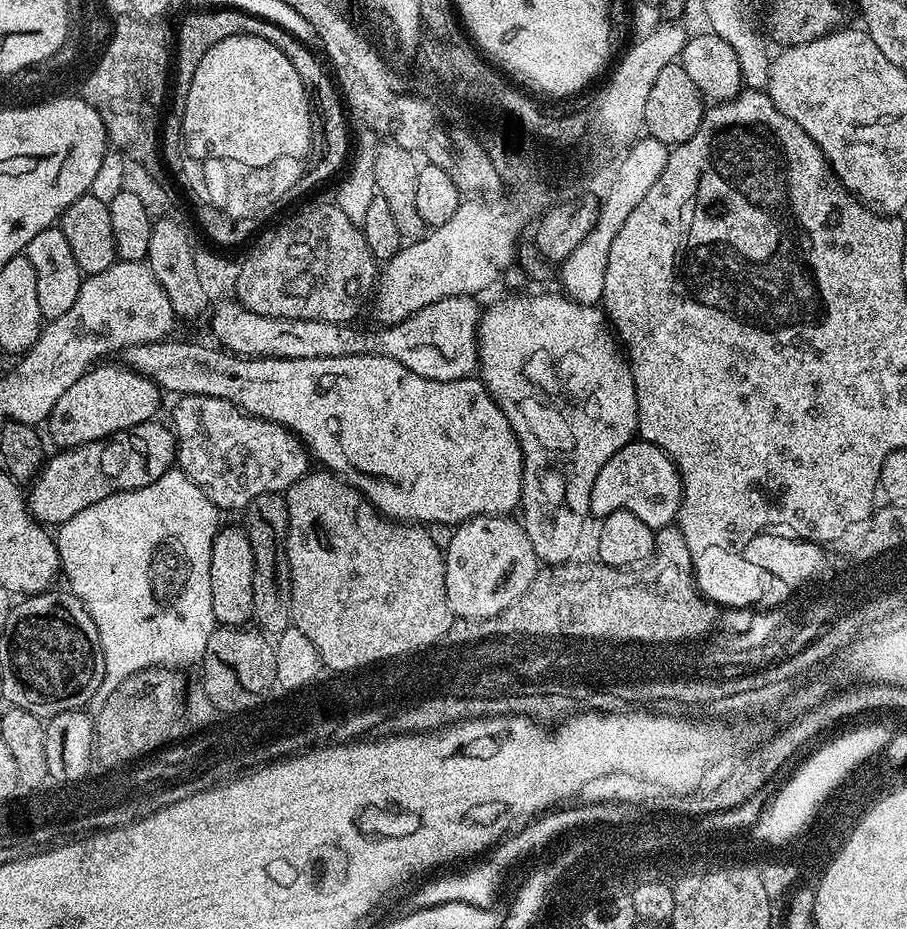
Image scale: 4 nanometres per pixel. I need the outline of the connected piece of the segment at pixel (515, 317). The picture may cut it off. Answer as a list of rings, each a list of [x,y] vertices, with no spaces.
[[[540,292],[537,296],[508,296],[497,304],[483,309],[480,318],[480,328],[476,331],[476,347],[478,349],[478,376],[484,381],[488,392],[496,400],[496,404],[506,414],[510,426],[520,443],[524,459],[524,478],[522,494],[520,495],[519,511],[524,512],[522,523],[530,542],[534,546],[534,554],[541,565],[567,564],[573,559],[572,548],[580,544],[580,535],[584,532],[584,519],[589,519],[590,490],[594,490],[594,478],[598,478],[598,470],[622,450],[637,435],[638,402],[634,390],[632,365],[628,363],[610,321],[603,311],[594,304],[580,304],[567,294],[556,292]]]

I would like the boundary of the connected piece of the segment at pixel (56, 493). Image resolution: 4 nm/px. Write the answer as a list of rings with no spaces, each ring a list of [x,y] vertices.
[[[153,418],[127,432],[115,432],[107,440],[95,440],[77,448],[57,451],[57,456],[49,455],[26,492],[32,517],[45,526],[59,526],[74,518],[78,510],[102,502],[102,498],[115,492],[145,488],[169,475],[177,463],[176,433],[167,423],[159,424],[158,421]]]

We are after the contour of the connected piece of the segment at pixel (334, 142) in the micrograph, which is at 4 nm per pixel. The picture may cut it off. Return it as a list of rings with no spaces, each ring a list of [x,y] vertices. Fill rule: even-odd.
[[[217,7],[215,10],[192,10],[180,24],[180,29],[174,32],[174,79],[170,84],[170,99],[167,101],[166,110],[162,116],[162,152],[166,157],[179,157],[180,155],[180,134],[182,126],[186,123],[186,94],[190,94],[190,82],[194,78],[194,70],[198,62],[218,42],[235,36],[257,36],[270,46],[278,46],[286,58],[290,58],[290,66],[298,70],[298,78],[302,78],[305,92],[316,92],[316,110],[311,113],[320,124],[320,133],[314,138],[314,159],[306,172],[307,183],[316,184],[319,180],[328,180],[340,167],[345,167],[344,159],[348,156],[348,132],[350,133],[349,117],[346,115],[345,101],[342,99],[339,87],[334,83],[329,69],[320,65],[318,57],[312,53],[309,45],[288,33],[282,26],[274,22],[263,20],[260,17],[252,16],[250,13],[240,12],[236,8]]]

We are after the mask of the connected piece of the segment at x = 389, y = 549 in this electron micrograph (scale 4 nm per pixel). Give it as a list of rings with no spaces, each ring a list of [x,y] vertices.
[[[310,470],[306,475],[302,477],[298,482],[294,482],[294,486],[290,486],[286,493],[286,499],[288,502],[288,538],[284,542],[284,550],[286,553],[286,567],[289,576],[292,578],[292,624],[294,628],[297,628],[301,632],[299,634],[305,641],[313,643],[317,647],[317,652],[320,654],[322,660],[328,660],[333,667],[348,668],[348,665],[363,664],[368,660],[375,660],[376,657],[389,656],[395,652],[408,651],[408,648],[420,647],[420,644],[428,644],[428,640],[436,640],[436,636],[440,636],[440,632],[448,632],[448,614],[450,610],[450,602],[448,601],[448,595],[446,594],[446,570],[444,569],[444,554],[441,545],[436,545],[436,540],[431,536],[427,527],[421,526],[415,522],[401,522],[399,520],[389,520],[387,516],[381,516],[380,511],[370,503],[361,492],[356,488],[351,488],[348,484],[345,484],[339,476],[327,471],[327,470]]]

